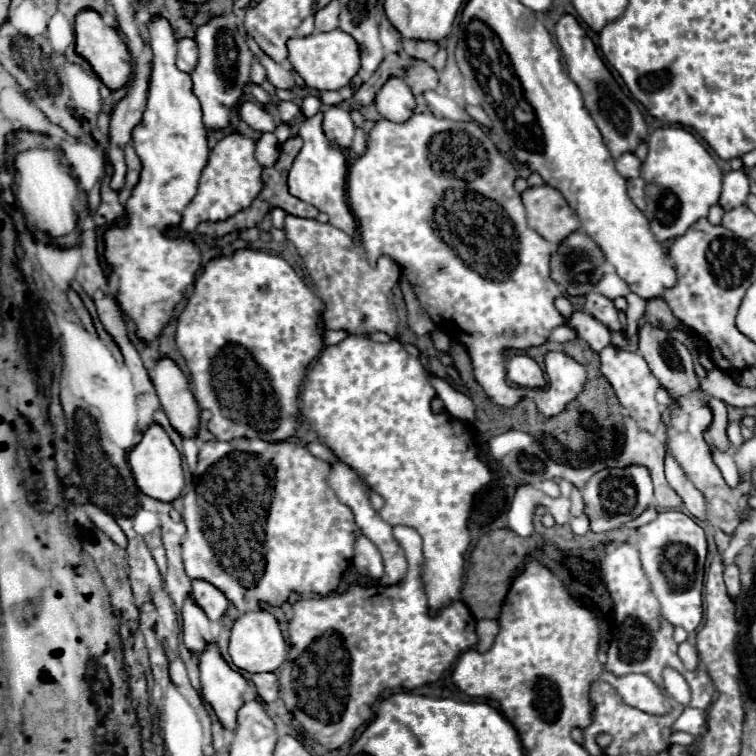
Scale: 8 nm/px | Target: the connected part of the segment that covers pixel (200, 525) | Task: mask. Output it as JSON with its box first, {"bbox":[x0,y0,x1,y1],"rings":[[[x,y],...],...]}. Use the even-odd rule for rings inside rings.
{"bbox":[182,441,360,613],"rings":[[[206,441],[198,453],[194,487],[188,487],[182,495],[182,519],[186,525],[182,557],[186,575],[212,583],[240,613],[258,611],[260,603],[282,605],[290,593],[330,595],[336,591],[342,573],[352,563],[352,547],[360,533],[352,511],[338,501],[328,485],[328,475],[330,463],[290,441]]]}

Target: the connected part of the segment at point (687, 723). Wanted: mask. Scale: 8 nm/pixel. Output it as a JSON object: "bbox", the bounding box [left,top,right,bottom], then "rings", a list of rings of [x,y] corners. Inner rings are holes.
{"bbox":[674,707,706,737],"rings":[[[686,707],[682,715],[674,723],[674,731],[686,731],[696,737],[706,733],[706,709],[694,709]]]}

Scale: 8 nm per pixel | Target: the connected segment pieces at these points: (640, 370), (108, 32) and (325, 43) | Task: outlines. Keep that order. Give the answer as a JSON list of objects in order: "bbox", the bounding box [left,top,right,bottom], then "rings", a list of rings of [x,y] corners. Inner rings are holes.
[{"bbox":[600,345,662,433],"rings":[[[608,345],[600,351],[600,371],[608,379],[608,383],[612,385],[612,389],[614,389],[614,393],[622,405],[624,415],[632,417],[642,429],[656,433],[656,429],[660,427],[662,421],[660,421],[660,407],[658,407],[654,395],[656,395],[658,387],[662,387],[662,385],[652,375],[652,371],[648,369],[644,357],[640,357],[638,353],[616,349],[616,347]]]},{"bbox":[76,9,132,91],"rings":[[[84,9],[84,13],[78,13],[76,17],[76,53],[90,63],[92,71],[110,91],[122,89],[128,83],[132,73],[132,57],[126,49],[126,43],[114,29],[106,27],[102,17],[98,13],[92,13],[92,9]]]},{"bbox":[286,29,360,91],"rings":[[[340,29],[330,33],[312,33],[308,37],[292,37],[288,39],[286,47],[292,69],[306,81],[308,87],[318,91],[342,89],[360,69],[360,53],[356,53],[356,41],[352,41],[352,37]]]}]

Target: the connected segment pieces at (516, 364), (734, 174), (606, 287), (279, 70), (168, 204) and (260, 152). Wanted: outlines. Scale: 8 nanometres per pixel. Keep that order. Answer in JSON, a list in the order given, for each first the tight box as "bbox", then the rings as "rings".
[{"bbox":[506,355,546,387],"rings":[[[514,355],[506,365],[508,377],[520,387],[544,387],[546,379],[542,369],[528,355]]]},{"bbox":[718,169,750,211],"rings":[[[744,169],[730,171],[728,175],[724,175],[722,195],[720,195],[718,205],[724,211],[728,211],[728,209],[734,209],[736,205],[744,205],[748,195],[750,195],[750,181],[748,181],[748,175],[744,173]]]},{"bbox":[596,273,630,299],"rings":[[[610,273],[610,275],[604,275],[600,279],[600,283],[596,285],[596,291],[608,299],[616,299],[616,297],[626,297],[630,293],[628,285],[616,275],[616,273]]]},{"bbox":[247,38,296,89],"rings":[[[252,38],[247,41],[247,44],[253,55],[264,65],[264,69],[266,69],[266,73],[268,73],[268,81],[270,81],[276,89],[294,89],[294,87],[296,87],[294,77],[292,77],[292,73],[290,73],[288,67],[272,61],[268,55],[264,55],[258,44]]]},{"bbox":[104,17,208,343],"rings":[[[164,17],[152,19],[150,25],[150,47],[154,51],[152,61],[152,75],[150,75],[150,93],[148,105],[142,115],[142,121],[132,129],[132,145],[142,161],[140,181],[132,189],[130,199],[126,201],[126,225],[114,225],[104,231],[104,261],[112,273],[118,275],[118,293],[116,303],[120,305],[124,317],[134,323],[136,337],[144,343],[152,343],[162,329],[170,323],[174,307],[182,301],[186,289],[194,283],[196,271],[200,269],[200,251],[198,247],[186,239],[180,231],[172,231],[180,225],[182,213],[186,205],[196,195],[198,179],[208,163],[208,131],[202,125],[200,101],[192,93],[192,79],[188,73],[182,73],[176,67],[176,37],[172,27]]]},{"bbox":[256,133,280,167],"rings":[[[262,133],[262,137],[256,143],[256,159],[262,167],[274,165],[278,159],[280,147],[278,147],[278,139],[274,133]]]}]

